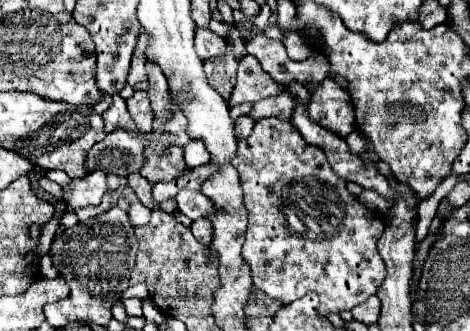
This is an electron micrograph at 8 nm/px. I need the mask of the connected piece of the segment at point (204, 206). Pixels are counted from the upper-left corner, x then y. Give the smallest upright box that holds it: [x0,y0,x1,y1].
[176,189,214,221]

